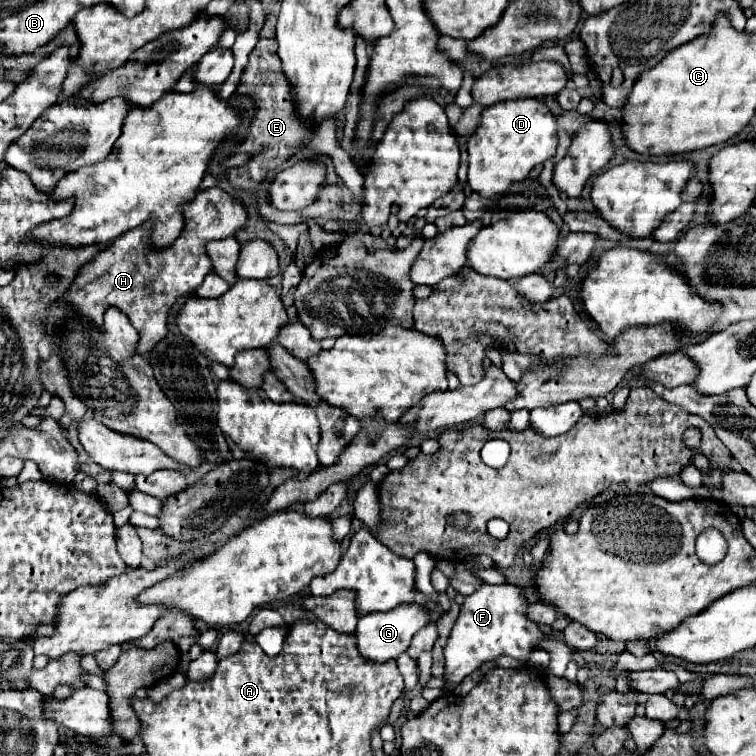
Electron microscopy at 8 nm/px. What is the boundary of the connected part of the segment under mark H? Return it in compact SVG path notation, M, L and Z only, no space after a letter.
M218 187L198 191L188 209L190 211L184 233L170 247L156 249L154 245L150 245L152 221L146 221L142 227L136 227L112 241L112 245L102 249L94 261L82 265L78 277L70 287L70 293L60 305L50 309L48 319L52 321L52 325L56 327L64 321L66 307L78 309L82 317L88 317L90 321L100 325L106 307L114 305L128 315L130 323L136 329L140 329L138 353L146 353L158 341L162 341L168 333L166 317L170 307L180 295L192 293L212 271L212 261L206 253L208 241L234 237L236 231L240 231L248 223L246 205Z

